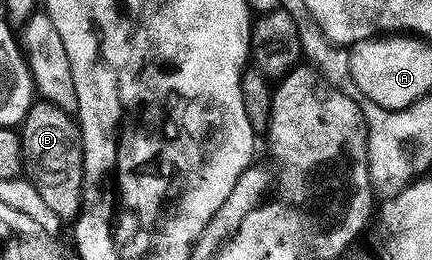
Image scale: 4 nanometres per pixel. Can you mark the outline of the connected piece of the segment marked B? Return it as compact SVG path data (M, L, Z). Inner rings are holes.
M37 101L31 106L27 119L21 124L21 138L23 141L23 158L29 168L30 178L34 186L39 188L41 197L53 213L62 219L64 224L71 225L83 212L83 182L85 181L85 149L83 148L83 129L79 126L78 118L72 112L61 109L52 103Z

